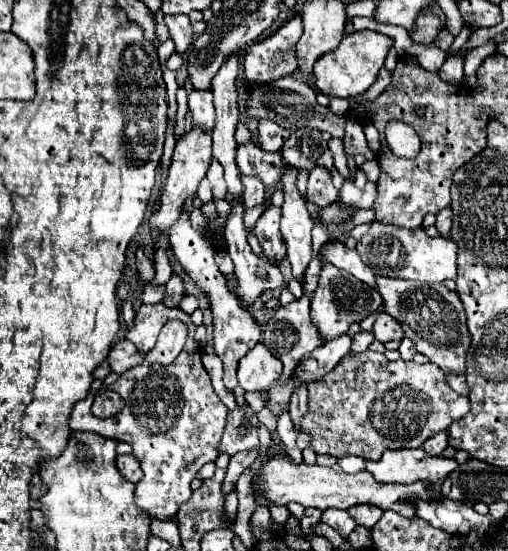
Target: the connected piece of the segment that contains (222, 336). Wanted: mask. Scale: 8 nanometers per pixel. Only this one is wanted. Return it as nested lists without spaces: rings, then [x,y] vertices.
[[[183,212],[179,214],[179,220],[171,226],[171,232],[169,232],[169,242],[171,242],[171,250],[175,254],[175,258],[179,260],[179,264],[183,266],[183,270],[191,276],[191,280],[195,282],[195,286],[207,296],[209,300],[209,308],[213,312],[213,346],[215,346],[215,352],[217,356],[223,360],[223,368],[225,368],[225,374],[223,374],[223,382],[227,386],[227,390],[235,390],[237,386],[237,364],[239,360],[255,346],[259,344],[259,338],[261,338],[261,328],[259,324],[253,320],[251,312],[247,312],[239,300],[235,300],[235,296],[229,292],[227,288],[227,280],[225,276],[219,272],[217,264],[215,264],[215,252],[211,246],[207,246],[203,234],[199,234],[193,226],[191,226],[191,220],[189,220],[189,212]]]

